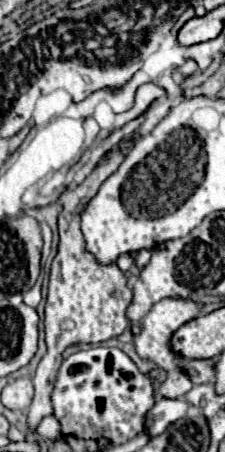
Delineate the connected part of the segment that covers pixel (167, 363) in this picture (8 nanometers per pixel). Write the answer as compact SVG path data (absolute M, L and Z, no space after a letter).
M168 298L168 300L160 300L156 302L150 312L144 316L142 324L140 324L140 334L134 336L134 348L138 352L138 356L154 362L156 366L164 368L166 372L166 380L162 386L156 388L156 398L180 398L184 396L190 388L192 382L188 378L188 374L184 372L184 356L172 352L172 334L186 322L190 322L192 318L200 316L202 306L200 304L192 304L192 300L180 300L180 298Z

